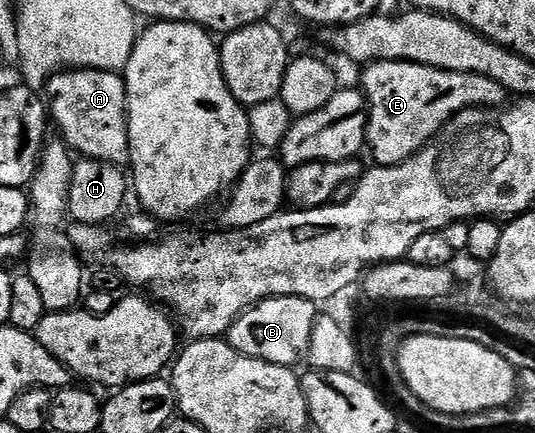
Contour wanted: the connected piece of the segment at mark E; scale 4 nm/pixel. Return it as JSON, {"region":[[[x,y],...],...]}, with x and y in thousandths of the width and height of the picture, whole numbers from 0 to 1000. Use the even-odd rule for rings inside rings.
{"region":[[[692,143],[679,162],[677,215],[688,242],[684,337],[690,349],[695,344],[693,372],[707,383],[740,383],[746,374],[772,365],[858,254],[879,254],[886,245],[925,249],[946,226],[944,210],[936,208],[929,189],[892,171],[821,162],[772,143]]]}

